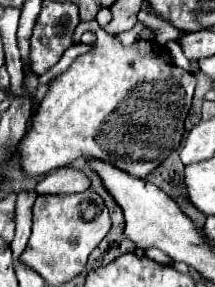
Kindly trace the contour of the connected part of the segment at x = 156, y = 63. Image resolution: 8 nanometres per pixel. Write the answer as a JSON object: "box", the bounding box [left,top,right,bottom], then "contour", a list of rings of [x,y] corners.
{"box":[18,20,196,178],"contour":[[[96,20],[80,22],[75,29],[91,29],[97,36],[94,48],[88,54],[78,56],[62,76],[52,80],[48,94],[32,118],[32,130],[18,144],[18,152],[22,154],[18,162],[26,174],[40,176],[58,166],[66,166],[80,156],[92,156],[110,160],[110,164],[118,164],[126,172],[146,178],[180,146],[196,76],[178,68],[168,52],[162,52],[154,44],[134,42],[130,48],[124,48],[110,34],[106,34]]]}

